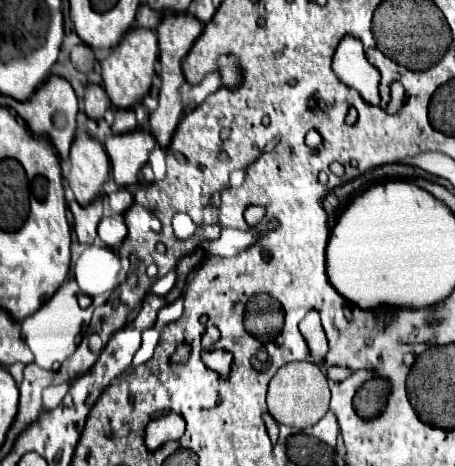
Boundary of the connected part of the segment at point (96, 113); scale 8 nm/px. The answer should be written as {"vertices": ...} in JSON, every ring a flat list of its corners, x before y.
{"vertices":[[88,84,86,92,84,92,84,112,90,118,100,120,108,106,110,106,110,100,108,100,104,88,98,84]]}

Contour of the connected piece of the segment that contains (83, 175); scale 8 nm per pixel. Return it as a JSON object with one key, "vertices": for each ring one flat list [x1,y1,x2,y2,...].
{"vertices":[[88,132,76,134,70,148,68,172,68,186,72,188,76,200,82,206,90,204,102,192,102,184,108,180,108,174,110,160,102,142,92,138]]}

